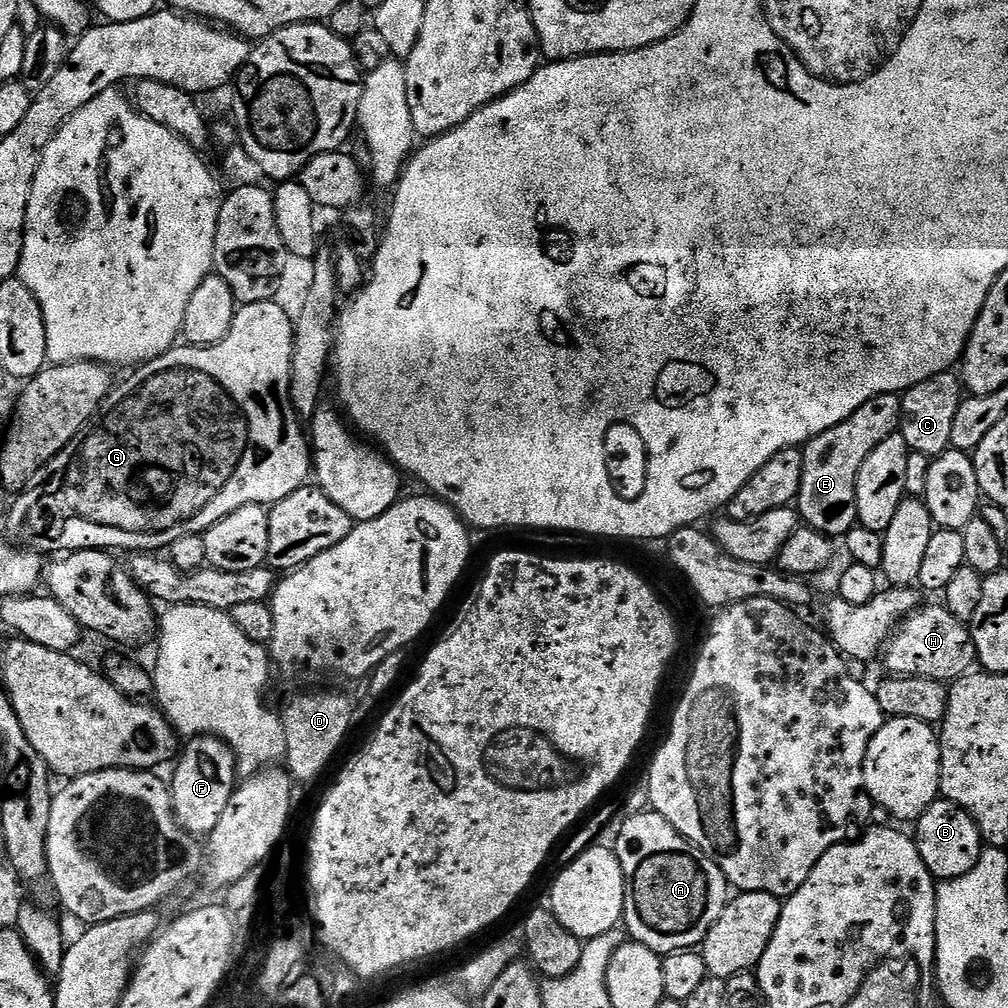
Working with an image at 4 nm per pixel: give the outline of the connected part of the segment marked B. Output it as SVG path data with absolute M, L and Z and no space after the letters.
M938 798L915 821L914 839L926 870L930 870L932 879L939 882L962 878L966 870L974 870L982 851L982 837L974 818L964 808L954 802Z

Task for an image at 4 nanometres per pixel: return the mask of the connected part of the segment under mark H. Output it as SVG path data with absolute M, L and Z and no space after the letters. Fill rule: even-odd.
M921 606L900 621L883 649L883 660L889 668L887 671L893 676L917 676L945 682L955 682L969 675L977 663L976 647L969 625L954 618L954 614L950 614L950 610L943 606Z

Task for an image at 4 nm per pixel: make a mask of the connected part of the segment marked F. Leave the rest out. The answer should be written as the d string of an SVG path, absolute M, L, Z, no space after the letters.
M201 734L191 737L185 744L188 745L179 749L175 761L176 773L170 779L172 810L177 824L184 831L192 837L204 838L217 826L222 812L238 787L236 756L217 736Z

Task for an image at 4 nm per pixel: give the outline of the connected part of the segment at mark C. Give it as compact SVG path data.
M949 370L934 378L926 378L926 382L918 382L918 386L909 388L900 396L898 435L906 438L906 446L911 451L935 458L952 448L954 418L958 418L958 406L962 399L962 380L954 373Z

